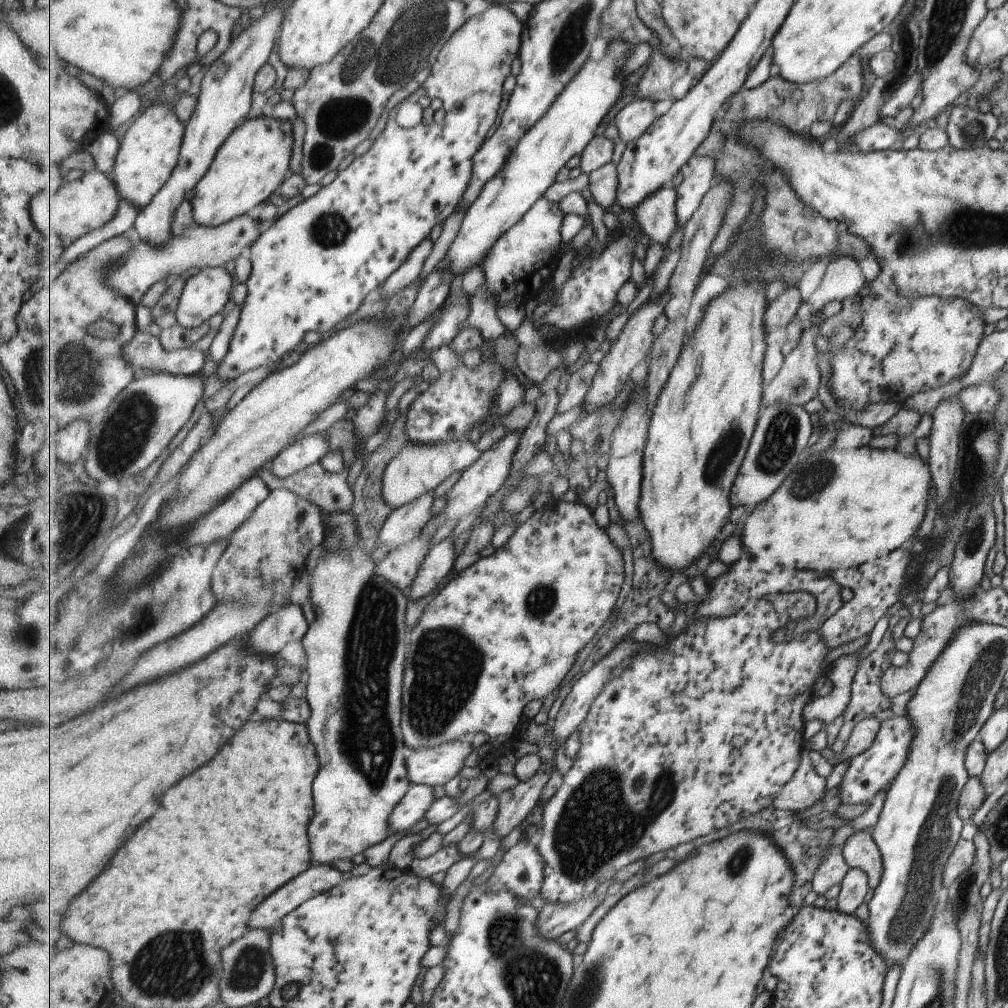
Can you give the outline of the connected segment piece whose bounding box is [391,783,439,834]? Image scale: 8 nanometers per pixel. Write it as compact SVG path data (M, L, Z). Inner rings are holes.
M414 783L411 792L400 803L399 808L395 810L395 814L391 818L393 834L402 832L402 830L425 820L438 800L434 794L433 786Z

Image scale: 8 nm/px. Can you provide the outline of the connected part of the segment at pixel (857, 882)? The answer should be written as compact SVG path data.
M849 867L848 872L841 880L837 909L846 914L854 914L856 908L866 900L866 894L870 889L867 872Z

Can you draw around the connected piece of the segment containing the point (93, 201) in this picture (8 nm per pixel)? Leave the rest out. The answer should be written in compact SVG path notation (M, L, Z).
M96 170L70 175L59 192L38 193L29 204L33 225L48 238L60 235L64 240L75 242L92 231L106 226L119 212L123 198L119 186L108 172Z

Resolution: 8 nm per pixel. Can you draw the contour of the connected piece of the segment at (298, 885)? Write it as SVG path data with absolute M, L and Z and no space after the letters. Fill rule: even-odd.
M317 862L303 872L294 882L284 886L280 894L274 894L256 910L256 918L252 918L252 928L272 930L289 914L300 908L314 897L327 893L344 882L344 871L332 863Z

